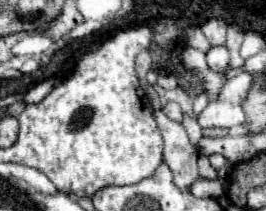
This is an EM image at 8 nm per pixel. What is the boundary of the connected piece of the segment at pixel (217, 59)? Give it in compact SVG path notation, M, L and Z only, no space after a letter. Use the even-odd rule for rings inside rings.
M214 46L206 52L206 60L208 60L208 66L212 70L224 70L228 66L230 52L228 52L226 46Z

